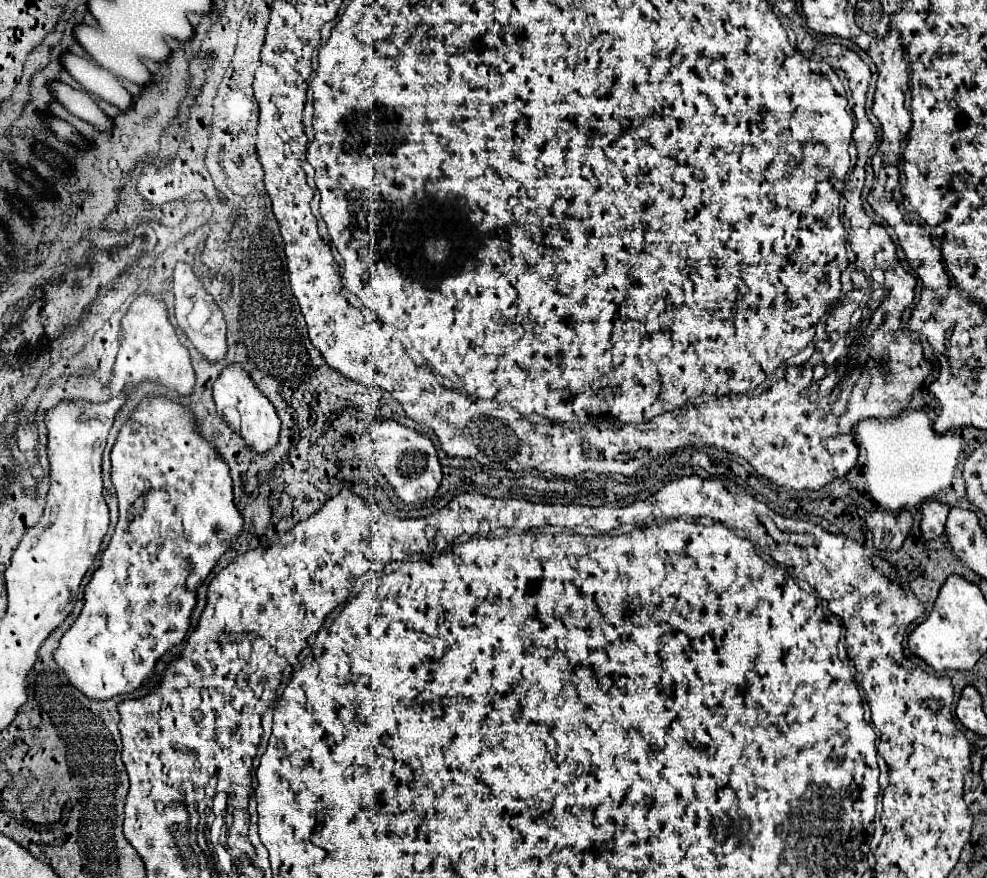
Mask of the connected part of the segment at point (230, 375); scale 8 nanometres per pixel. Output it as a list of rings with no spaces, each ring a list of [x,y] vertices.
[[[226,366],[214,382],[214,402],[222,420],[258,454],[274,450],[280,442],[280,418],[270,400],[254,386],[250,376],[240,366]]]

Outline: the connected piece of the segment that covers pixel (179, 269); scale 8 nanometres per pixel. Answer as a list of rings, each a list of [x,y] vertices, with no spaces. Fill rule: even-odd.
[[[176,264],[174,268],[174,308],[178,328],[190,338],[194,348],[206,358],[206,362],[222,362],[226,358],[226,322],[220,308],[214,304],[212,296],[204,290],[202,282],[196,278],[188,264]]]

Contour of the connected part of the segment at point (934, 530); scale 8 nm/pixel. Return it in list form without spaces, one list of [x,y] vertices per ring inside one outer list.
[[[928,500],[922,504],[922,522],[920,522],[920,530],[922,536],[926,540],[938,538],[944,532],[944,524],[946,524],[946,516],[948,516],[948,508],[936,500]]]

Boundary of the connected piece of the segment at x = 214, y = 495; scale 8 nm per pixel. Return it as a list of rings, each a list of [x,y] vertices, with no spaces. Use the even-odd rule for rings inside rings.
[[[164,398],[144,400],[130,424],[120,430],[112,448],[112,484],[120,510],[114,536],[102,554],[100,568],[86,586],[80,616],[74,626],[64,632],[54,652],[54,662],[70,684],[92,700],[110,700],[138,690],[150,672],[154,672],[156,662],[182,642],[196,606],[196,592],[186,590],[186,554],[190,554],[194,572],[206,578],[218,558],[232,548],[234,538],[242,534],[244,526],[244,518],[234,502],[226,462],[220,460],[212,444],[198,436],[194,416]],[[140,498],[144,500],[142,510],[134,506]]]

